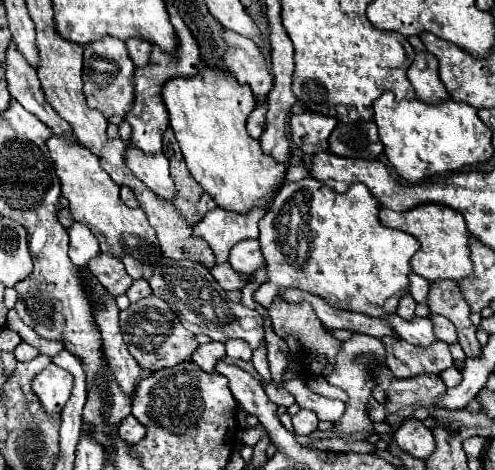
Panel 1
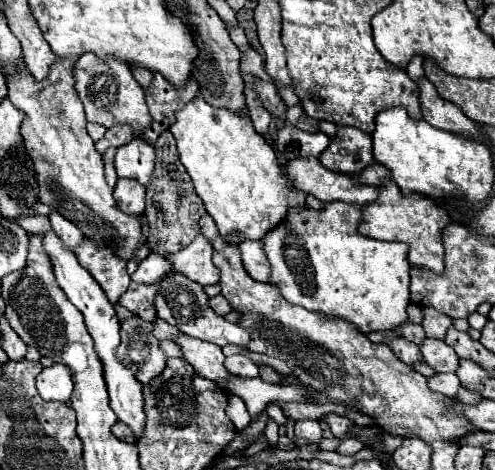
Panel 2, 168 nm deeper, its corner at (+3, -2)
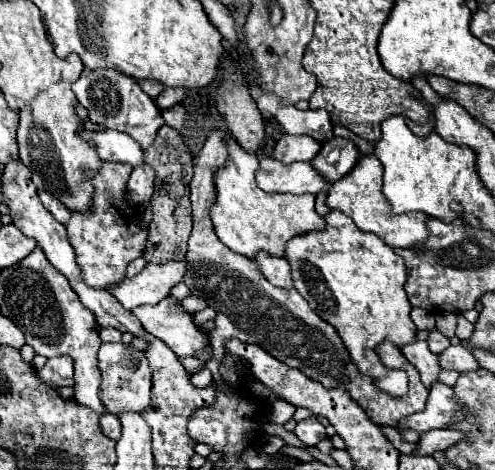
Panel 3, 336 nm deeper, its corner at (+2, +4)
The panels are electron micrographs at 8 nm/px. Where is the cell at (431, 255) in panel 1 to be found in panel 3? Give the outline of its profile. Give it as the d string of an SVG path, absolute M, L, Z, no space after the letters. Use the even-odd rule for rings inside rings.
M373 154L361 156L356 166L348 174L331 184L325 204L329 208L341 210L343 214L351 216L359 230L373 232L375 236L379 236L381 240L385 240L385 244L389 244L393 248L411 248L417 242L425 242L425 238L427 238L427 228L425 228L427 216L419 214L419 212L391 216L389 214L391 208L387 204L387 198L381 196L382 184L383 167L379 160ZM364 188L367 188L367 190L363 190Z

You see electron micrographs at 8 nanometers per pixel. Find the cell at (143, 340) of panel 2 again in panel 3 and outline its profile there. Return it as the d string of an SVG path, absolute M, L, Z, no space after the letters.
M103 344L97 352L101 370L99 398L107 412L119 416L123 412L143 412L151 404L151 370L147 368L147 358L143 352L133 350L129 344Z

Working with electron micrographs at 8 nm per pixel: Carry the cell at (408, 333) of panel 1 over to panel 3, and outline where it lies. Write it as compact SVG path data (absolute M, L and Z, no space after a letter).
M461 344L449 346L447 352L443 352L443 356L439 356L439 364L445 370L457 370L457 372L473 372L479 368L477 358Z

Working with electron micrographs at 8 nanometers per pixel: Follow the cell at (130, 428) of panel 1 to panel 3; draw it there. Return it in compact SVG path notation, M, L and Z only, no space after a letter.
M103 414L99 420L99 426L103 430L105 436L109 436L111 440L119 440L121 438L121 422L117 416L113 414Z

